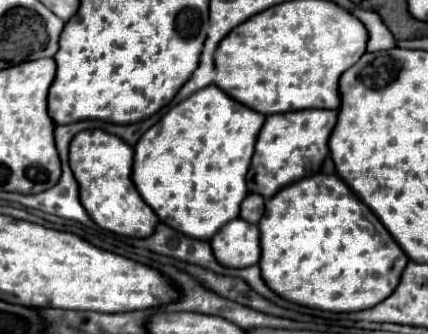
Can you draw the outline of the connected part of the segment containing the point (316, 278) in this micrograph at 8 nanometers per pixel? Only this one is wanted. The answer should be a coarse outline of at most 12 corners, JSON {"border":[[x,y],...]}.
{"border":[[334,174],[266,200],[258,264],[290,302],[356,312],[408,256]]}

